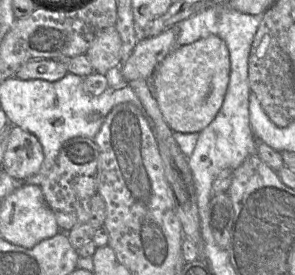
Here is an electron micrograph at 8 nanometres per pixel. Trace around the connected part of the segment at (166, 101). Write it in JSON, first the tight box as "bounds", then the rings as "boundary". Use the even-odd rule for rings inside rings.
{"bounds":[150,35,230,133],"boundary":[[[217,35],[175,47],[157,66],[150,83],[158,108],[173,132],[200,133],[219,112],[230,74],[228,47]]]}

